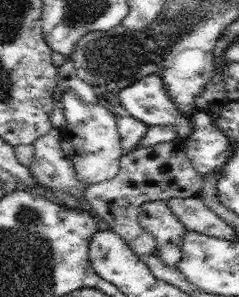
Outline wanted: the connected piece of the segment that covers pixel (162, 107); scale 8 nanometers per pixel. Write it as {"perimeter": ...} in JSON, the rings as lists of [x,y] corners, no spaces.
{"perimeter":[[[161,74],[145,76],[130,87],[118,90],[125,114],[132,115],[149,127],[165,124],[177,126],[181,140],[193,132],[192,115],[185,115],[173,101],[169,90],[162,84]]]}

